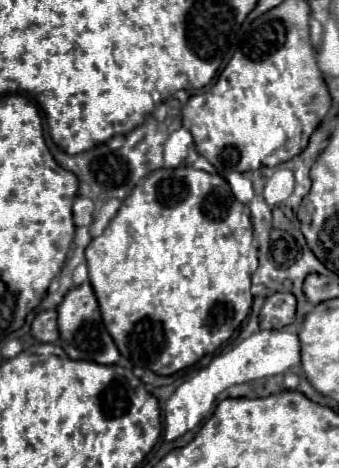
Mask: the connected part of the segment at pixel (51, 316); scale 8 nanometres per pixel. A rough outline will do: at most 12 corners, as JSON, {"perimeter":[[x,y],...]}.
{"perimeter":[[40,312],[30,334],[40,342],[58,342],[58,312]]}

